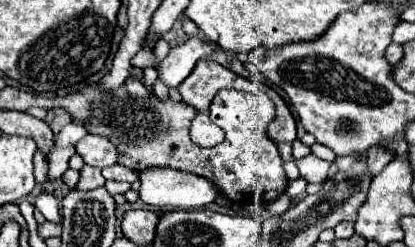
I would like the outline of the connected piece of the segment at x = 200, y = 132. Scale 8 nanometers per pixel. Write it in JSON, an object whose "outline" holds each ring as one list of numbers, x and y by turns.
{"outline":[[211,59,199,61,199,65,195,65,195,69,191,71,191,75,179,85,179,93,181,93,183,101,197,111,195,119,191,121,191,139,193,139,197,145,201,145,201,147,203,147,203,145,205,145,205,147,217,145,217,143,221,141,221,137,223,137,221,129,209,121,209,105,211,105,211,99,213,99,215,93,217,93,219,89,223,89,223,87,235,87,235,89,243,89,243,91,259,91,259,89,261,89,259,83,253,83,253,81,249,81,249,79,245,79,245,77,239,77,237,73,225,69,223,65,219,65,219,63,211,61]]}

